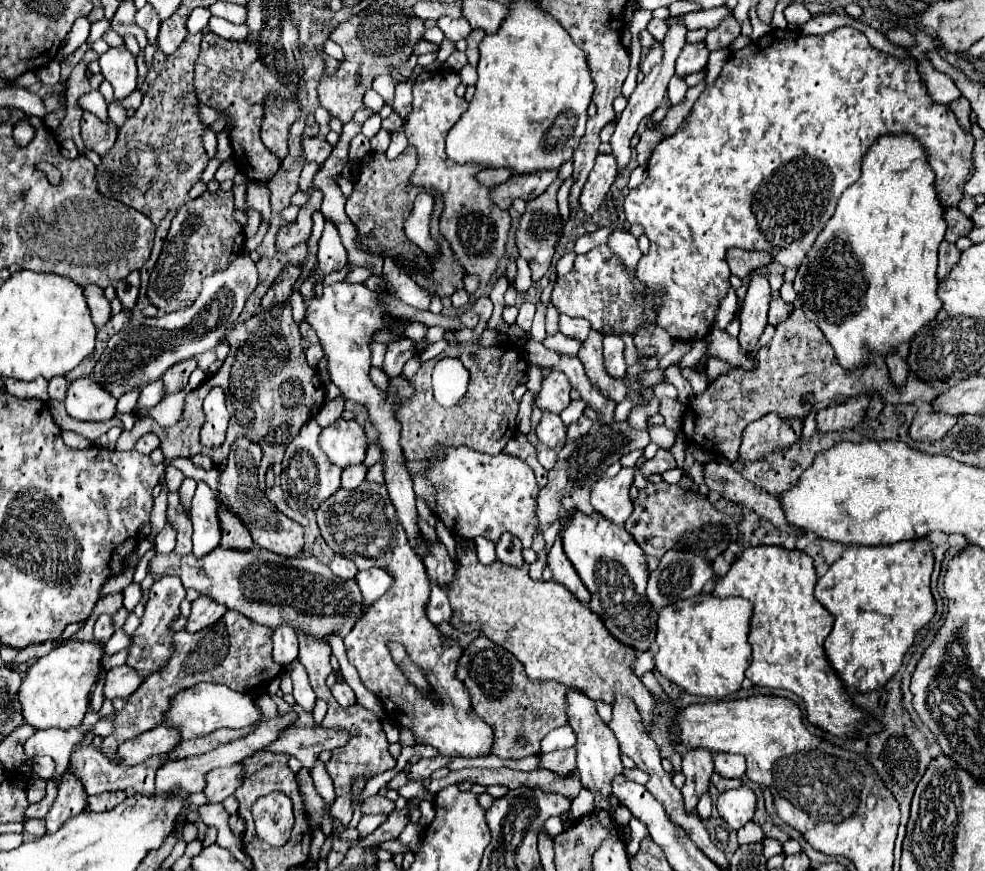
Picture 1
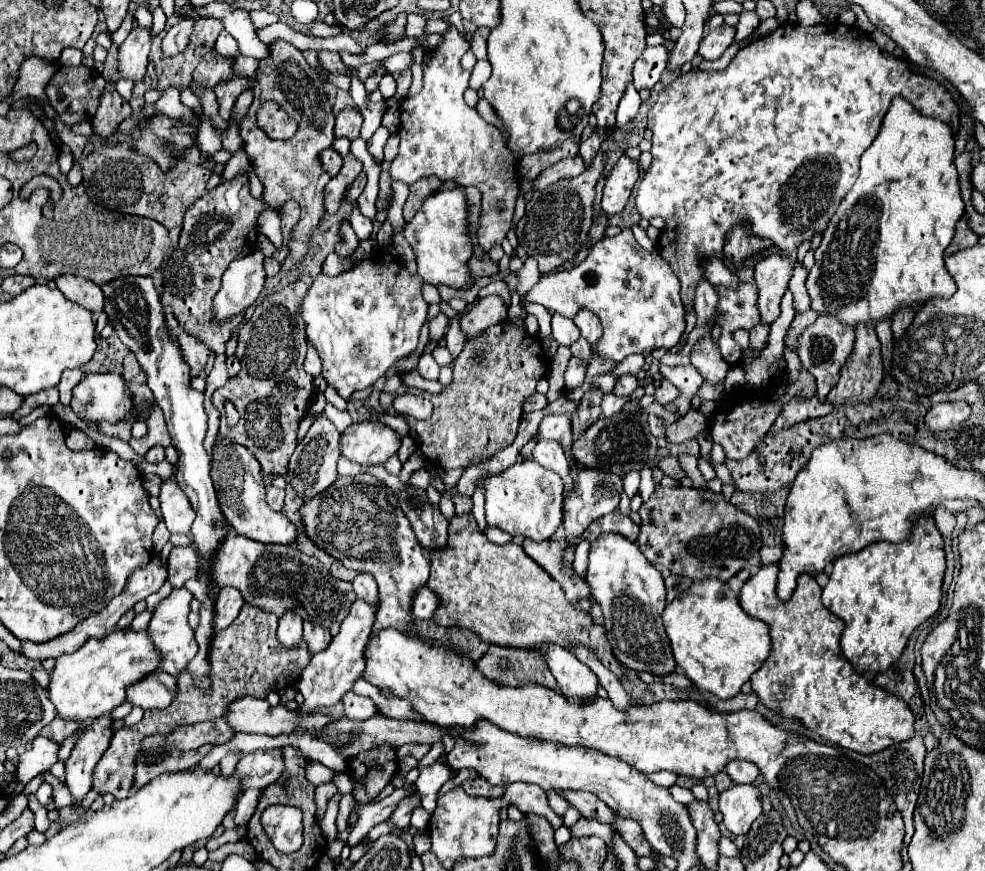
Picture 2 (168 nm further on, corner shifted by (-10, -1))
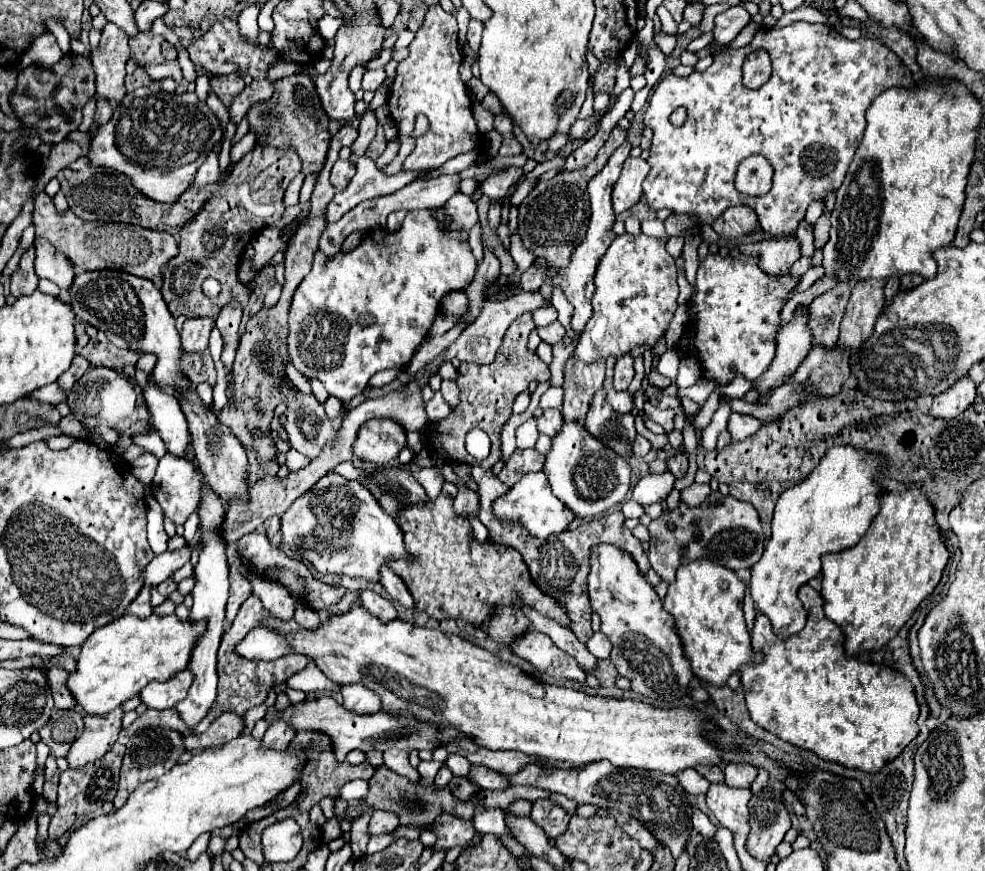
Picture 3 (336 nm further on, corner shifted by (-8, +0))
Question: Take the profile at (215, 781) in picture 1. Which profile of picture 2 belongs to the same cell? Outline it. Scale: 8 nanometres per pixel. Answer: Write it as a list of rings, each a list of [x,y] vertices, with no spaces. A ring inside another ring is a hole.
[[[266,749],[244,755],[236,767],[236,775],[240,775],[244,789],[264,789],[276,783],[282,771],[282,749]]]

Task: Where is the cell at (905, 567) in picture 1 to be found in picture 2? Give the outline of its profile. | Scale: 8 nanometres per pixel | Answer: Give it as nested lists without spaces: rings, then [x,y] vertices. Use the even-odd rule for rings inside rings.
[[[918,517],[916,525],[912,525],[908,539],[900,543],[876,541],[860,549],[858,553],[844,555],[834,561],[828,585],[822,589],[822,603],[830,613],[834,613],[846,623],[840,647],[860,675],[872,679],[876,673],[886,671],[902,655],[912,631],[938,611],[942,599],[944,571],[946,571],[944,539],[936,529],[932,517]]]

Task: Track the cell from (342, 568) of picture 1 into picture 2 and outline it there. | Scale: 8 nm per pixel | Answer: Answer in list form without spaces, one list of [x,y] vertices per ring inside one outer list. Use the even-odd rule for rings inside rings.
[[[368,573],[356,575],[356,579],[352,581],[352,587],[354,587],[354,593],[358,595],[358,599],[364,599],[372,607],[378,603],[378,589],[376,589],[376,581],[372,575],[368,575]]]

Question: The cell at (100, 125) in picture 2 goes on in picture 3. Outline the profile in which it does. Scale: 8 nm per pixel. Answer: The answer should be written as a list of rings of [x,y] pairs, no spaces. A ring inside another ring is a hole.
[[[106,22],[102,30],[100,48],[92,50],[90,56],[90,62],[96,72],[96,96],[108,100],[114,106],[120,104],[126,96],[124,66],[130,58],[128,36],[114,22]]]

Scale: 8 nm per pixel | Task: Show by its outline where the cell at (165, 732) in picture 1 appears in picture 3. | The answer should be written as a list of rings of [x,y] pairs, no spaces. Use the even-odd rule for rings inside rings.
[[[226,712],[218,716],[206,732],[184,736],[184,746],[186,750],[192,750],[192,752],[198,752],[202,748],[224,746],[226,742],[234,740],[242,732],[242,728],[244,728],[242,716],[234,716],[234,712]]]

